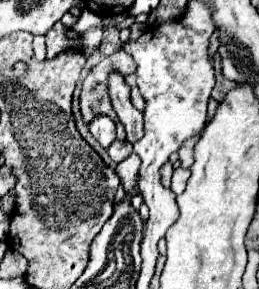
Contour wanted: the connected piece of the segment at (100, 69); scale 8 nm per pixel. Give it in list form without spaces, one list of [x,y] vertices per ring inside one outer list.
[[[116,51],[114,55],[100,61],[88,73],[88,77],[82,83],[82,93],[80,93],[80,113],[82,113],[82,119],[86,125],[90,125],[94,115],[108,115],[116,123],[118,139],[126,137],[124,127],[120,125],[116,111],[112,109],[110,97],[108,97],[108,73],[118,71],[122,75],[130,75],[136,71],[136,65],[134,67],[132,65],[134,65],[134,59],[130,59],[124,51]]]

